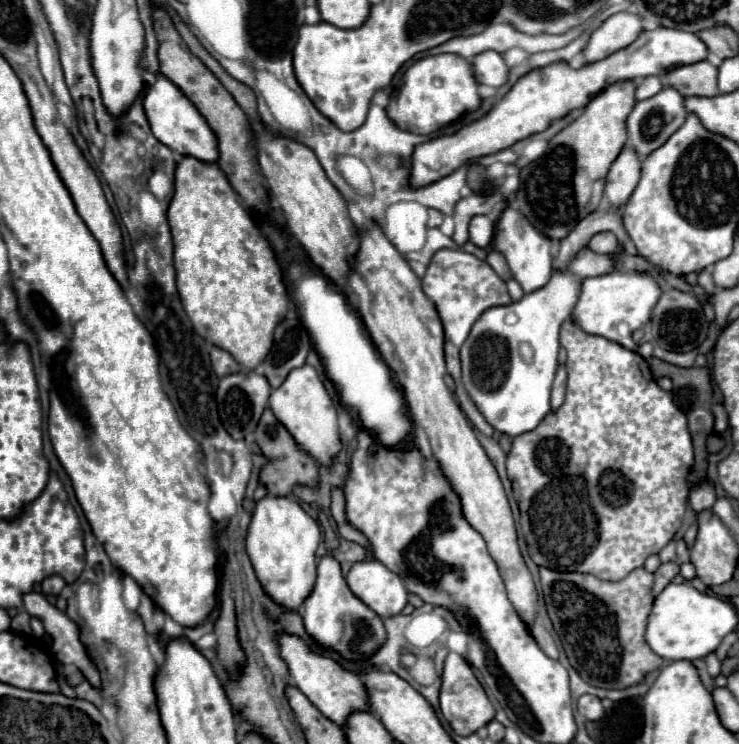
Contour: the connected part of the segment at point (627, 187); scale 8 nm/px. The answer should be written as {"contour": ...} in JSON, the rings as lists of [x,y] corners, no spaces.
{"contour":[[[623,146],[621,154],[617,156],[617,160],[613,162],[607,174],[605,202],[621,208],[629,200],[633,188],[637,186],[639,176],[641,176],[639,154],[631,146]]]}

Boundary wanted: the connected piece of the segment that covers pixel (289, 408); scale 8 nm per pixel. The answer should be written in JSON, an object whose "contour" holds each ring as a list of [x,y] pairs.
{"contour":[[[305,364],[301,368],[295,368],[289,372],[285,378],[285,384],[281,388],[271,392],[269,406],[277,420],[285,424],[287,432],[295,438],[297,446],[305,450],[317,464],[321,466],[331,466],[341,452],[341,436],[339,436],[339,424],[337,424],[337,412],[333,406],[331,396],[327,394],[323,382],[319,380],[317,372],[313,366]]]}

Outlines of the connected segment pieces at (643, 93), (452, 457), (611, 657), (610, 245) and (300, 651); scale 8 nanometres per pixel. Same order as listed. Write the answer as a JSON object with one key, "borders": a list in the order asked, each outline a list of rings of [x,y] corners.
{"borders":[[[[647,76],[647,78],[639,80],[637,90],[635,90],[635,98],[637,100],[645,100],[649,96],[655,96],[661,88],[663,88],[663,82],[661,82],[659,76]]],[[[377,224],[361,232],[361,248],[353,260],[353,272],[347,280],[347,286],[359,296],[359,316],[363,318],[379,354],[395,372],[415,424],[425,430],[433,448],[433,456],[441,464],[441,472],[447,476],[451,488],[461,500],[465,520],[487,542],[487,550],[499,566],[499,574],[505,582],[511,604],[527,628],[531,628],[535,622],[537,590],[519,552],[513,514],[497,470],[479,444],[467,416],[461,412],[459,404],[443,382],[443,326],[435,304],[421,290],[421,280],[413,274],[405,256],[395,250]]],[[[539,568],[541,588],[549,618],[561,638],[569,662],[579,676],[597,688],[623,690],[637,686],[663,662],[645,642],[645,624],[653,606],[653,574],[635,568],[617,582],[605,582],[591,574],[555,572]]],[[[599,232],[589,240],[589,248],[597,254],[613,254],[619,248],[619,240],[613,232]]],[[[281,636],[281,656],[289,664],[289,672],[293,672],[293,684],[335,724],[345,726],[353,712],[369,712],[369,696],[359,676],[343,670],[331,658],[311,652],[301,638]]]]}

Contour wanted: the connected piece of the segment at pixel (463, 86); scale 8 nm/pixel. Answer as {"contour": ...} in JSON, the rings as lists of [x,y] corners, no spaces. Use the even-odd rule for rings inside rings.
{"contour":[[[437,54],[425,56],[407,68],[385,110],[397,128],[413,134],[433,134],[455,122],[461,114],[473,112],[479,104],[477,80],[473,80],[473,68],[469,68],[469,62],[457,54]]]}

